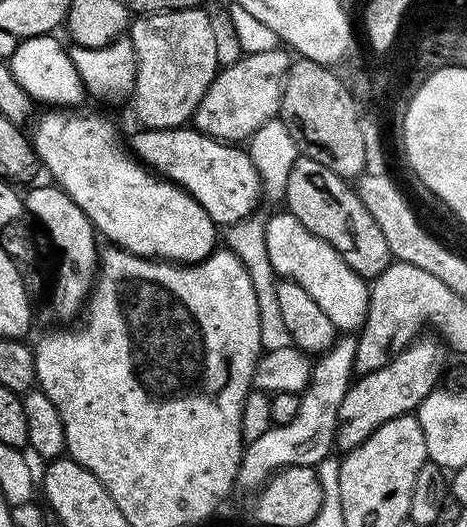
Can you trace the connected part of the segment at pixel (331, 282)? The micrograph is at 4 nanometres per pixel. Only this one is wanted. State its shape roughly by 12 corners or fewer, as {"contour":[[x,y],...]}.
{"contour":[[289,213],[265,249],[340,332],[358,332],[369,287],[333,245]]}

